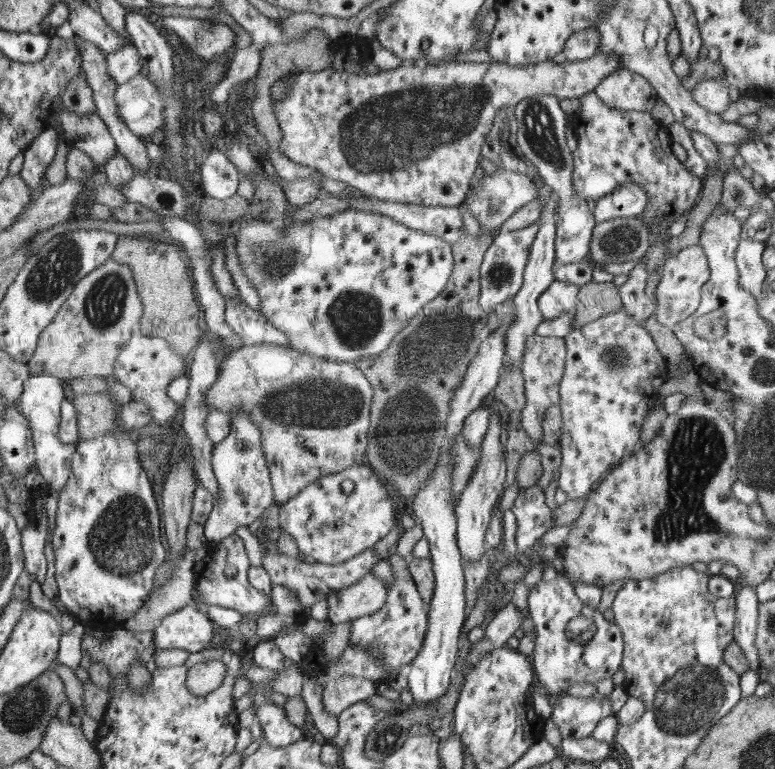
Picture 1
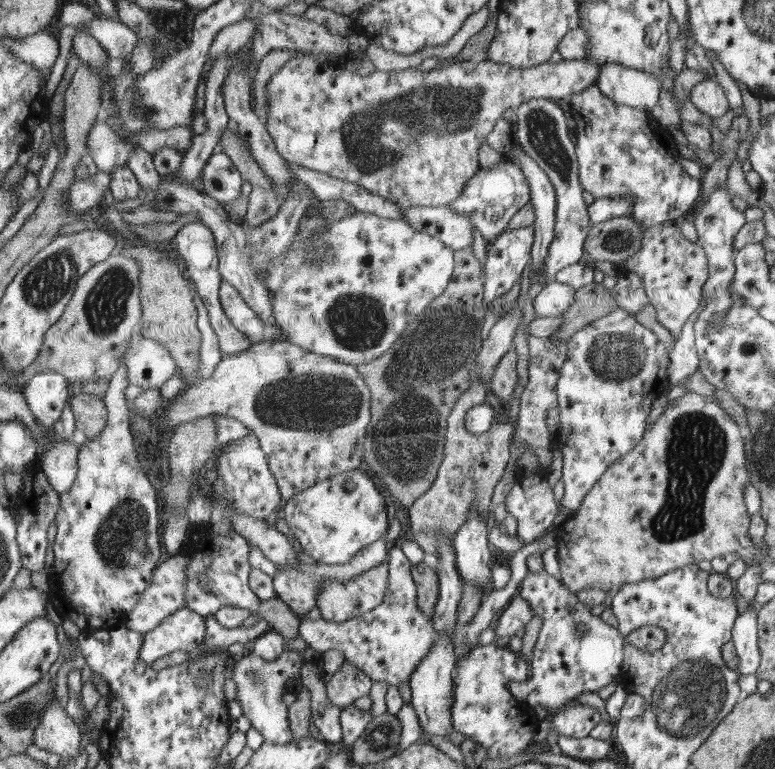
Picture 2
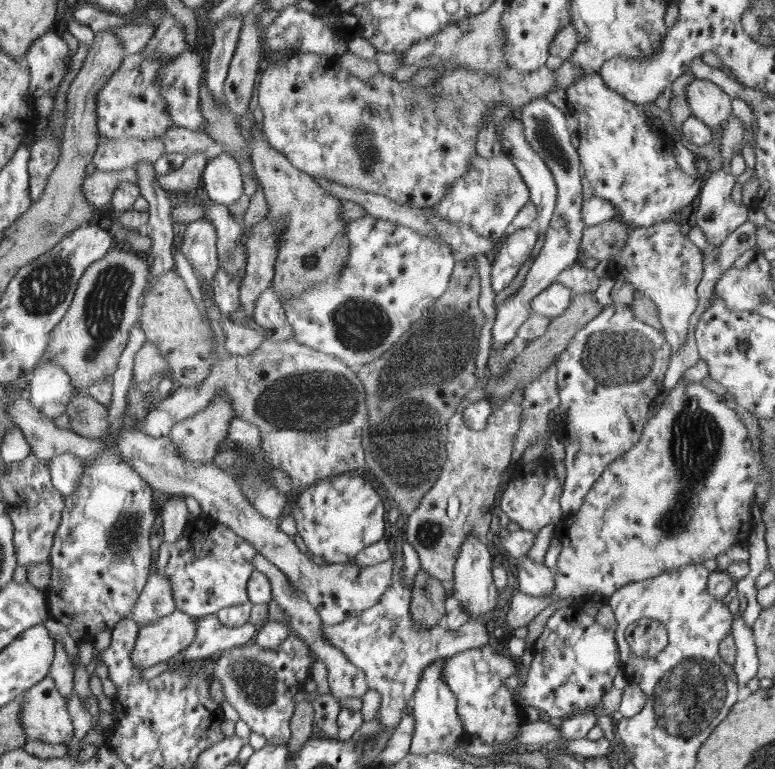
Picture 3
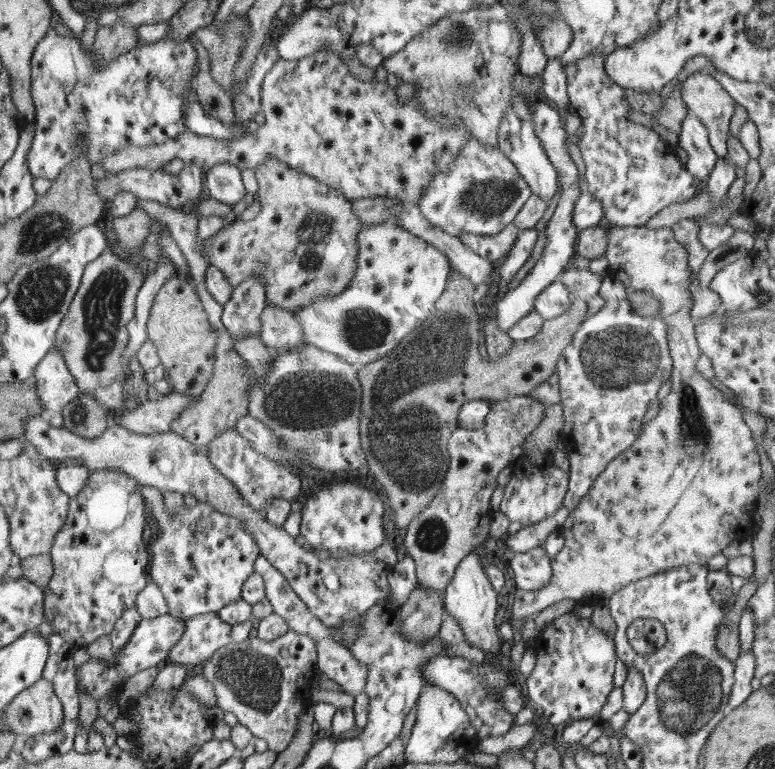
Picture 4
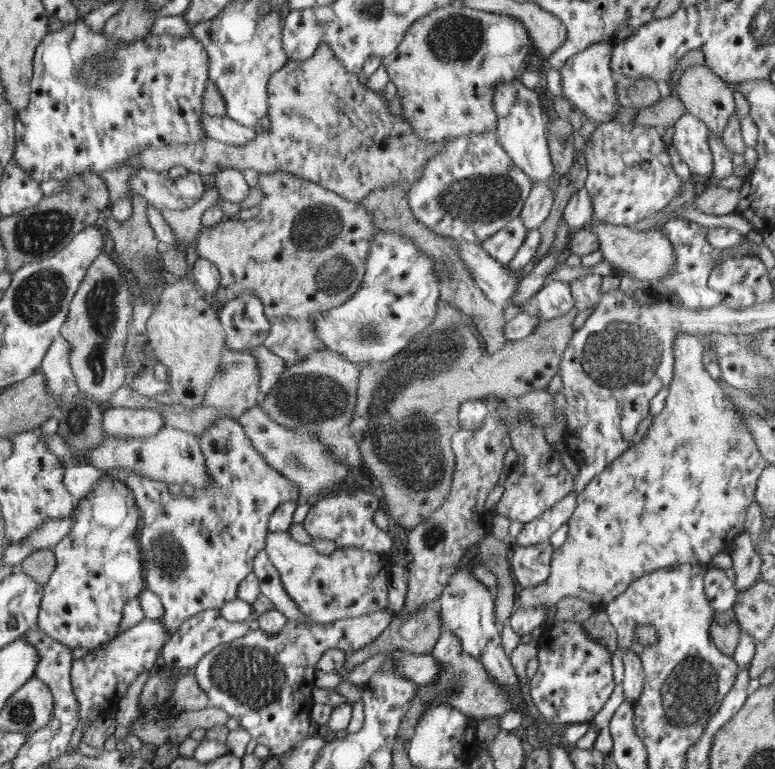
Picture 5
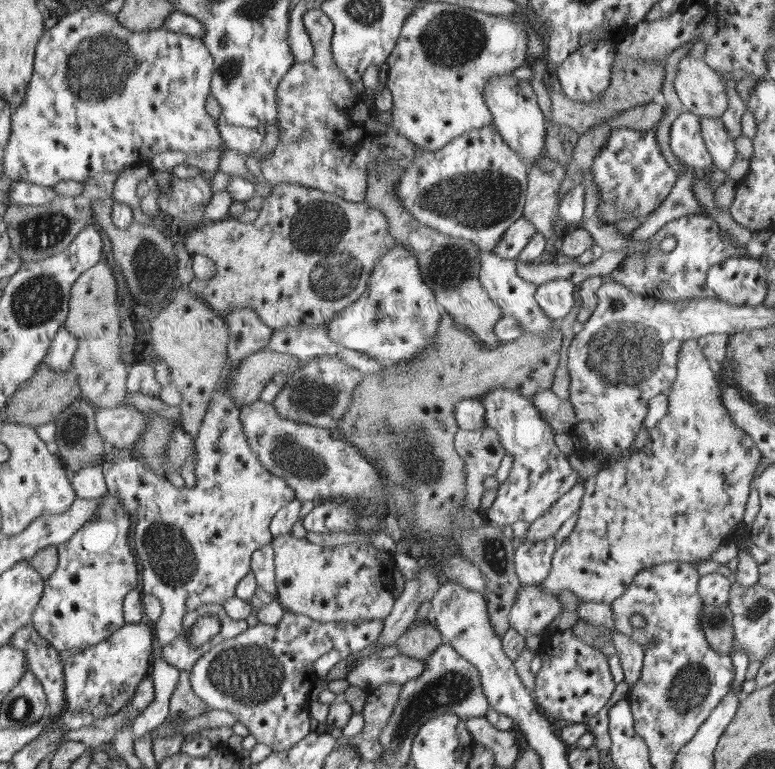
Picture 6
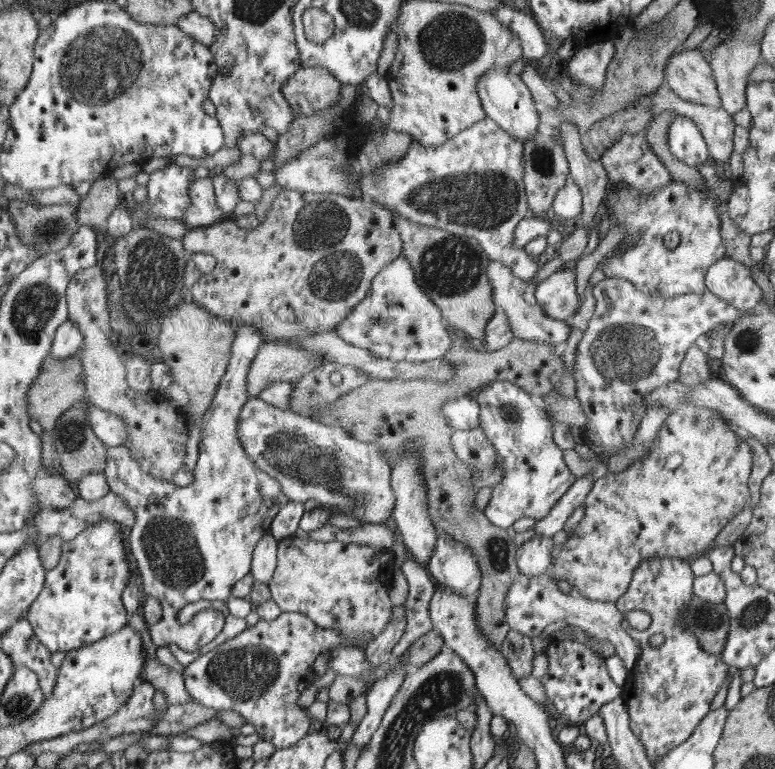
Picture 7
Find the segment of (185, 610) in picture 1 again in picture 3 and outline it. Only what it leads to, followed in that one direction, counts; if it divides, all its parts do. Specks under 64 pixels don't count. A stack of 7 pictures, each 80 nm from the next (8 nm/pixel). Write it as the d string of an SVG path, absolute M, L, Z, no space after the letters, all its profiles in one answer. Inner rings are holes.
M176 609L172 614L164 616L143 626L139 629L139 633L136 636L134 642L134 650L131 654L131 661L141 668L150 668L158 662L175 661L176 657L180 654L181 650L184 650L187 646L192 644L197 633L197 617L186 614L185 612Z

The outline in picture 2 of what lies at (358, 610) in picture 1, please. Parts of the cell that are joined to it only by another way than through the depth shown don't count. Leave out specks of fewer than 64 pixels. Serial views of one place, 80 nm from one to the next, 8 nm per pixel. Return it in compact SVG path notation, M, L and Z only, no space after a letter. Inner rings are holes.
M386 560L378 566L355 576L348 582L340 582L334 577L330 581L324 581L316 604L321 610L321 618L328 622L341 623L355 618L355 616L375 610L376 607L383 603L383 599L387 594L389 578L390 564Z

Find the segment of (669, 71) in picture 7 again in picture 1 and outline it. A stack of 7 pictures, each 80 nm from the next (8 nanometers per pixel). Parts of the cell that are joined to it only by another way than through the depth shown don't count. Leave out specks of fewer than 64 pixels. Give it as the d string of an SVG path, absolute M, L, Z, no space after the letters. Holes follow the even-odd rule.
M704 79L693 83L691 95L693 99L708 112L719 115L730 106L728 83L722 79Z

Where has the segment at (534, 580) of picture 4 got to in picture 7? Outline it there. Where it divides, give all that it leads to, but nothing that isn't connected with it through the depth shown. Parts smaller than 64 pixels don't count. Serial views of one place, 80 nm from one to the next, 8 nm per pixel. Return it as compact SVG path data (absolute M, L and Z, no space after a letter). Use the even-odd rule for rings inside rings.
M534 536L518 546L515 556L519 572L526 576L538 576L546 571L554 559L553 538Z

